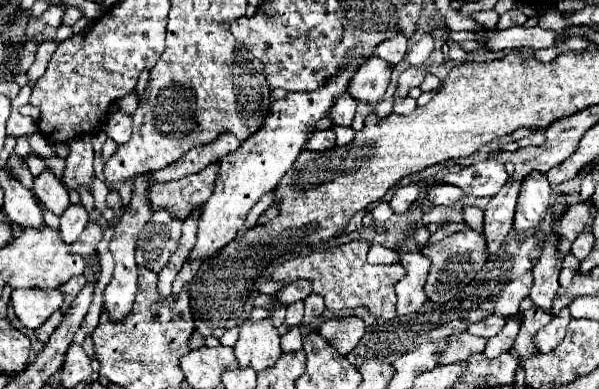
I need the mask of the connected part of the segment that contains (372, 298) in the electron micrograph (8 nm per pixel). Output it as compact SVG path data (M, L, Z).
M354 240L350 244L342 244L338 248L328 248L310 256L296 256L280 266L276 266L268 278L274 282L290 284L294 280L310 280L312 292L322 296L326 308L338 312L342 308L366 308L372 316L382 320L392 320L396 314L396 282L406 274L400 262L395 264L368 264L366 252L370 248L368 240Z

